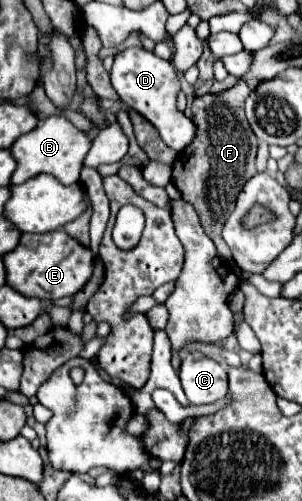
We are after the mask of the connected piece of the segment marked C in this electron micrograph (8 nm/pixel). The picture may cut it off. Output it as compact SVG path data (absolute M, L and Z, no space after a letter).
M188 354L184 360L182 360L182 366L180 366L180 382L182 382L182 388L188 396L188 400L192 404L212 404L220 398L224 398L228 394L228 374L226 374L226 368L222 364L218 364L216 360L204 356L200 360L196 360L192 354Z

